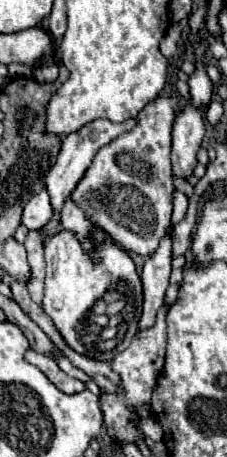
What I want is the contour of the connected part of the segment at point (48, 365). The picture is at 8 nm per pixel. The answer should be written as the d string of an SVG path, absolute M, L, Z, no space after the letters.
M27 350L25 360L27 360L29 364L37 366L61 392L65 392L65 394L75 394L75 392L85 390L85 384L83 384L81 380L75 380L75 378L67 376L67 374L55 364L55 360L51 360L49 356L39 354L39 352L35 352L35 350Z

